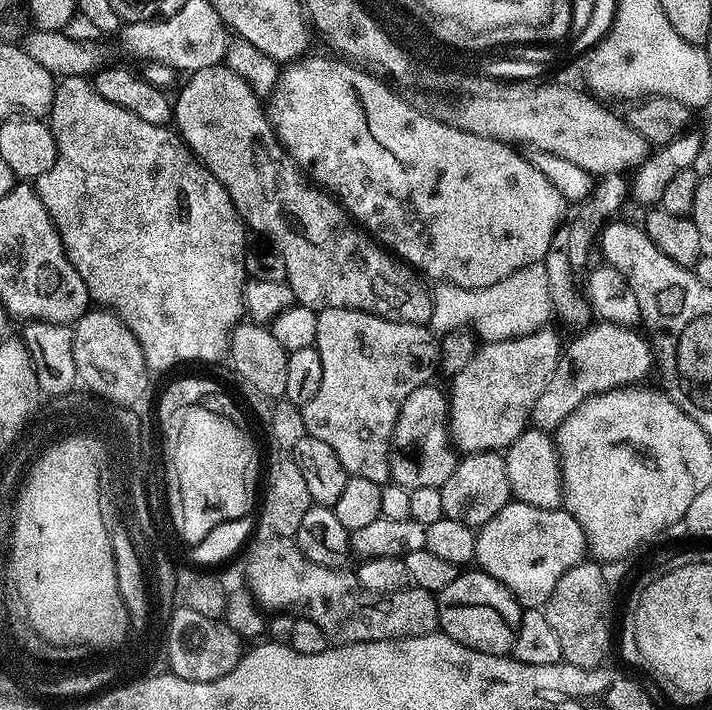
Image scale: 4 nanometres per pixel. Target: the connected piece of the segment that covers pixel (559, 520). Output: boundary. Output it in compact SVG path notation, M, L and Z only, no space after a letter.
M509 502L476 532L475 563L479 571L510 589L521 609L543 608L558 578L585 556L584 531L567 510L542 510L538 506Z

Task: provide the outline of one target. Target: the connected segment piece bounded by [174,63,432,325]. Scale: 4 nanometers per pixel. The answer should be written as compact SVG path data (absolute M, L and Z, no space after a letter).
M223 63L214 66L206 66L202 70L191 73L187 77L188 80L184 85L179 85L180 93L174 96L174 128L183 136L193 154L210 170L210 174L214 174L214 178L218 178L218 182L222 182L222 186L226 190L226 194L230 194L230 198L234 202L234 206L238 210L241 220L249 229L252 228L260 236L265 236L267 243L275 247L277 252L282 254L282 258L286 258L286 283L290 286L290 290L294 290L296 295L296 303L323 310L326 308L349 308L350 310L358 310L366 314L374 314L378 318L386 318L394 322L410 322L411 324L427 325L430 314L432 313L432 292L429 285L418 275L415 268L404 263L403 260L397 258L393 253L385 250L373 237L369 236L363 228L357 226L352 217L348 215L345 209L341 208L339 203L329 193L321 190L315 183L310 182L309 177L305 175L299 164L288 155L277 139L275 132L272 131L272 124L269 123L265 105L262 103L261 97L255 90L247 84L246 81L238 74L234 74L234 70L230 70Z

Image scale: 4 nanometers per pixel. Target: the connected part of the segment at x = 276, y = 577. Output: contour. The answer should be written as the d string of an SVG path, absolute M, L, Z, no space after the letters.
M282 536L267 539L249 543L243 553L243 583L265 613L296 614L299 608L309 608L310 619L336 646L418 638L433 635L439 629L433 593L415 586L391 594L366 590L366 586L358 582L355 571L318 566L318 562L310 562L310 558L300 553L300 547L291 539Z

